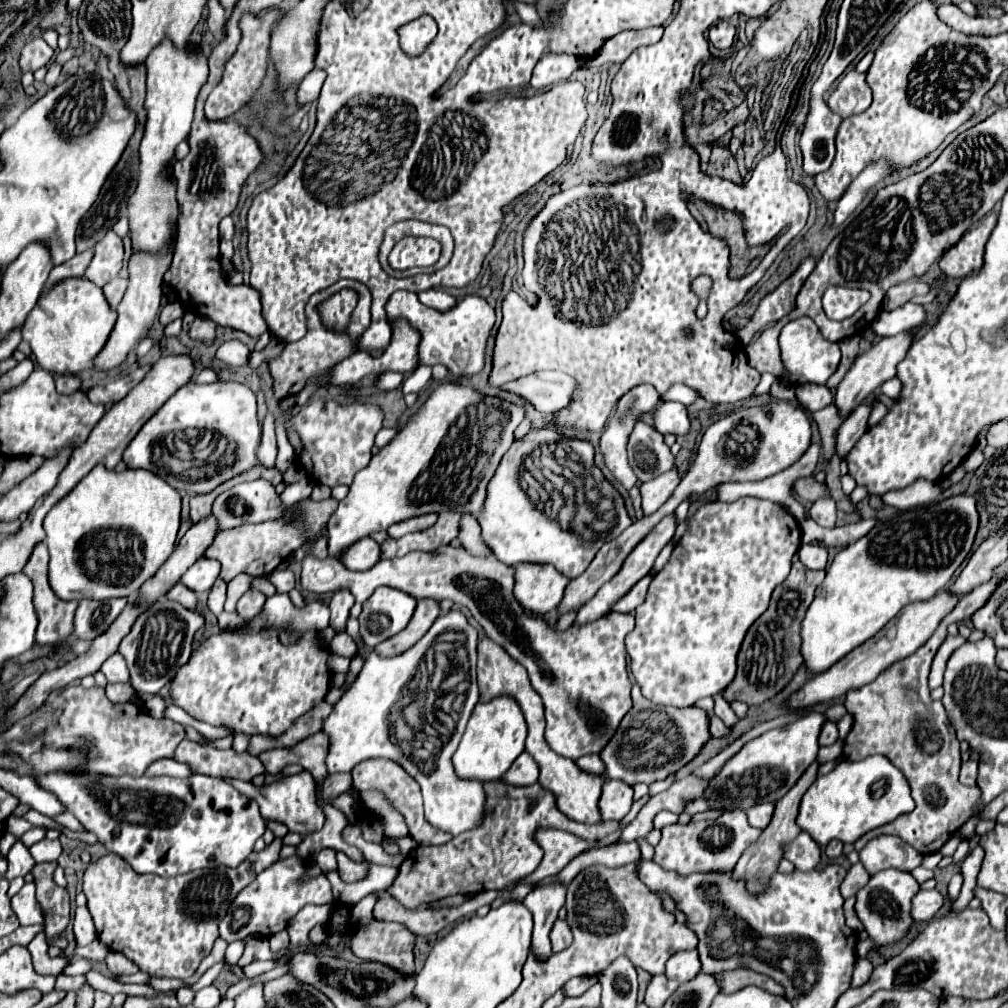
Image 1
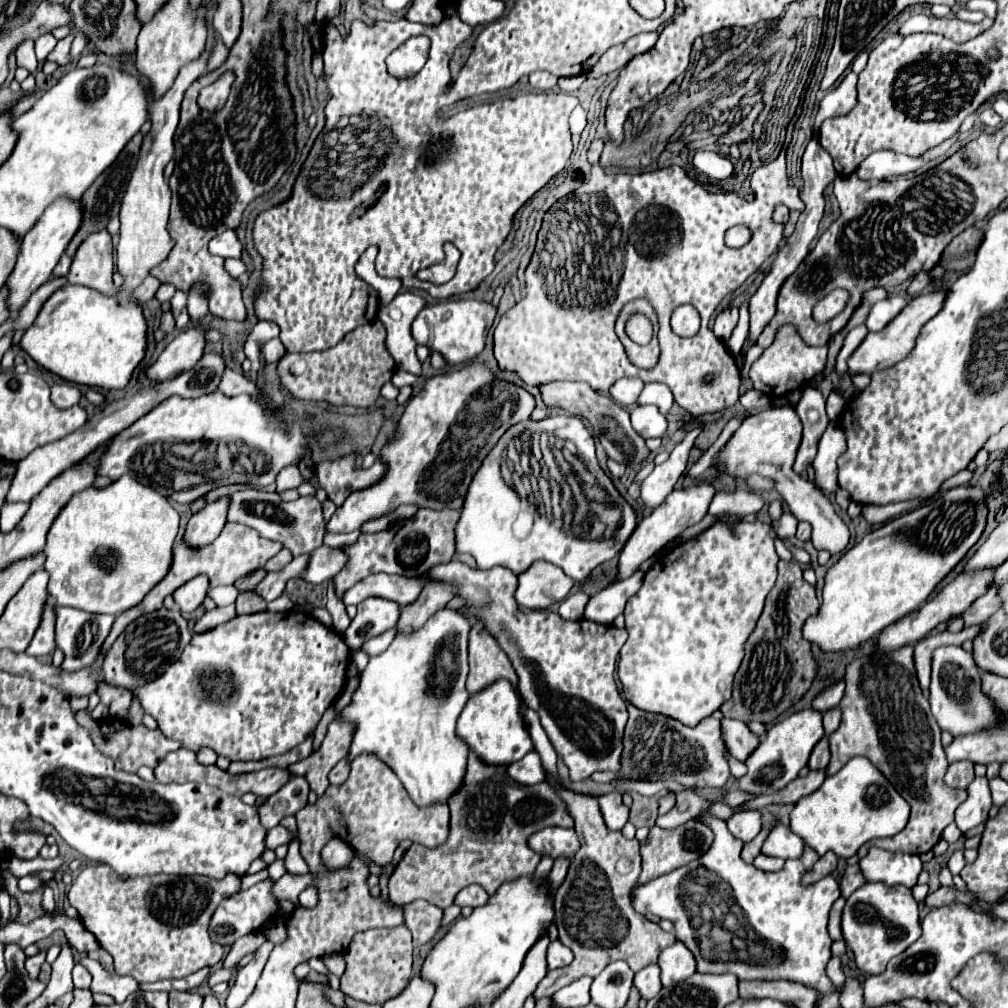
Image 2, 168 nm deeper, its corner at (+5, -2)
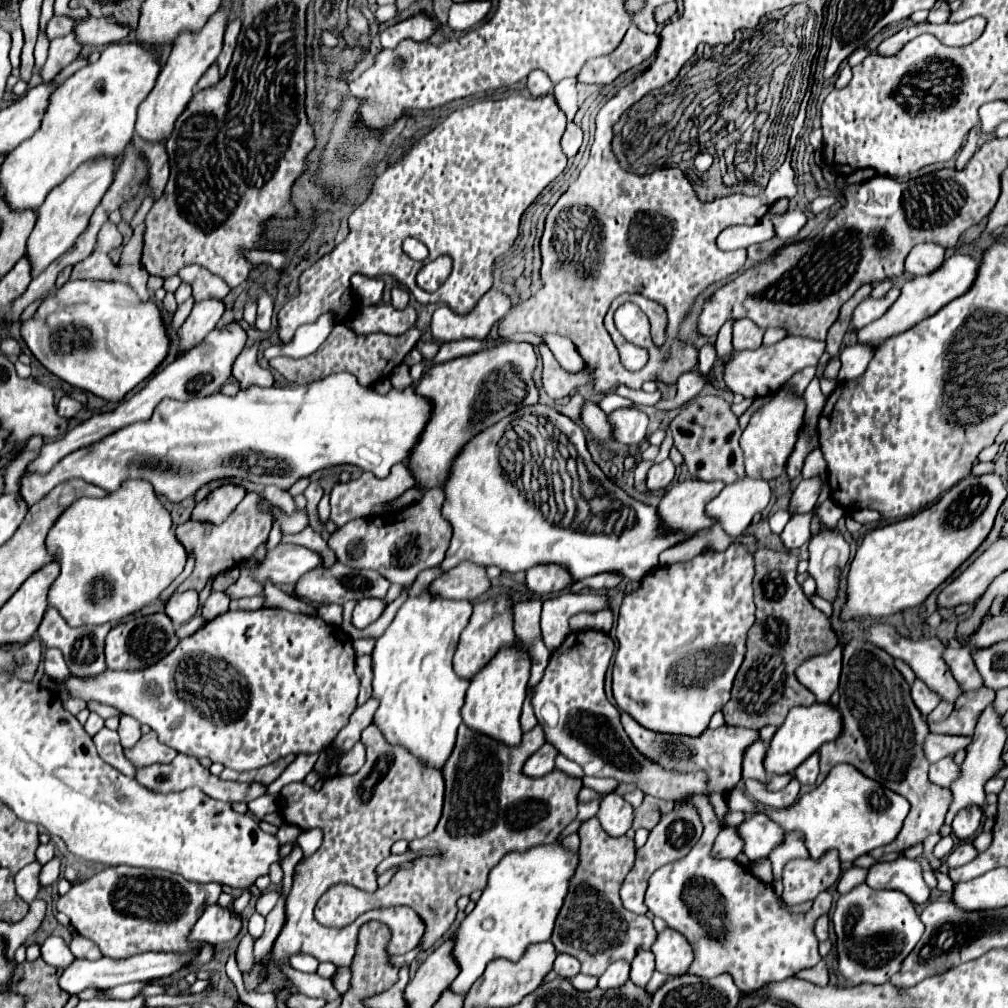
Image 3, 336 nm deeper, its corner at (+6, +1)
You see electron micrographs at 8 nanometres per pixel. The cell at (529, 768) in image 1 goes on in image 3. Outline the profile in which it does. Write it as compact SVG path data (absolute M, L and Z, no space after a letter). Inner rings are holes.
M544 744L540 750L536 750L528 762L524 764L524 774L528 774L530 778L540 778L548 772L554 770L554 758L556 758L558 750L552 748L550 744Z

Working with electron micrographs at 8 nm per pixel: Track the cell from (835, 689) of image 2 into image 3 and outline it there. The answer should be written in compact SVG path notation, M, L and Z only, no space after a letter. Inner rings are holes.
M842 646L828 654L820 654L804 662L796 670L796 678L816 696L816 702L828 702L838 688L842 668Z

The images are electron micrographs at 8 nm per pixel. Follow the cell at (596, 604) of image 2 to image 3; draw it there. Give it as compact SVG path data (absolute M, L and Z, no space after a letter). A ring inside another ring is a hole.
M558 594L544 600L542 606L542 636L548 650L556 650L560 642L571 633L569 618L578 612L598 612L610 608L606 594Z

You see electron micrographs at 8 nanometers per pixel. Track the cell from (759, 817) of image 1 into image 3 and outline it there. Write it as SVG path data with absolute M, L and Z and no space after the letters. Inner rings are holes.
M726 826L726 828L722 828L722 832L716 838L712 854L714 856L720 856L720 858L734 860L742 852L742 848L744 848L744 840L740 838L736 826Z

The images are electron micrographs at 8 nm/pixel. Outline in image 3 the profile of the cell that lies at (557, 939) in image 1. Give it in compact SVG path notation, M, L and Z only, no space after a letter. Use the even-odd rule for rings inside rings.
M558 954L554 960L554 972L562 978L574 978L580 970L580 962L570 954Z

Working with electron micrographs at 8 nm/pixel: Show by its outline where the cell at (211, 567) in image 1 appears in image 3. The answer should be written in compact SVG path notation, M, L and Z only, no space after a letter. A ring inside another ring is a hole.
M188 590L188 592L176 592L166 604L166 614L172 618L176 626L186 624L198 610L198 592Z

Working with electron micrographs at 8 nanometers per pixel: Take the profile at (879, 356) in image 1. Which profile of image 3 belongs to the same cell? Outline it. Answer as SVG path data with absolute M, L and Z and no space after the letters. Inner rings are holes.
M952 254L948 260L944 260L944 264L932 272L930 276L916 276L912 280L908 280L902 286L902 294L900 298L894 302L894 306L888 310L888 314L884 314L884 318L878 318L876 322L864 326L862 330L858 330L858 342L864 346L882 346L888 338L898 336L900 332L910 330L912 326L916 326L918 322L926 320L928 316L934 316L940 308L944 308L944 304L952 302L954 298L962 296L974 282L976 278L976 270L978 270L978 260L964 256L964 254Z

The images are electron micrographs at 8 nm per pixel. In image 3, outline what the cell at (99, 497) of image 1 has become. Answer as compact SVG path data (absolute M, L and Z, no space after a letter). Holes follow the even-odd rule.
M126 480L116 492L110 492L104 498L76 500L54 522L46 546L54 560L60 564L60 574L48 590L48 604L54 606L70 626L112 622L124 618L126 614L142 610L182 574L186 564L186 550L184 546L180 546L176 534L172 532L170 512L160 504L152 484L146 480ZM98 580L110 586L108 596L94 596Z

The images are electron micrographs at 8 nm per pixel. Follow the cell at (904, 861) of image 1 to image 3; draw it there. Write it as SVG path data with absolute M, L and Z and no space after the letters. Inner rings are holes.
M904 854L892 862L876 862L868 868L866 884L872 888L888 888L904 892L914 904L924 904L930 896L930 888L922 880L922 868L918 860Z

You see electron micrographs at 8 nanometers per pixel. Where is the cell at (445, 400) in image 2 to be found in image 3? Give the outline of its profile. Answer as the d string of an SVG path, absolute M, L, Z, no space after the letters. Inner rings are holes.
M504 342L490 350L434 364L416 386L416 394L432 402L430 418L408 456L408 468L416 480L416 490L442 488L450 476L454 460L462 448L482 430L498 424L504 416L538 402L538 390L532 380L536 354L528 342Z

